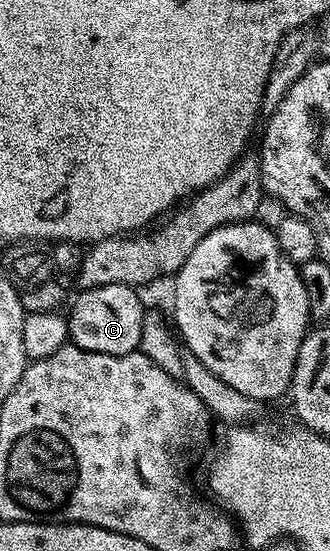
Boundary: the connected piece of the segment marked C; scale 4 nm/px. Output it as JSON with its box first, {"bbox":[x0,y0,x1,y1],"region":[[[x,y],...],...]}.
{"bbox":[67,283,147,355],"region":[[[116,283],[99,285],[86,291],[78,290],[76,294],[73,308],[71,303],[67,311],[72,346],[108,355],[126,355],[140,348],[147,311],[141,308],[141,299],[137,296],[140,294],[134,288]]]}

